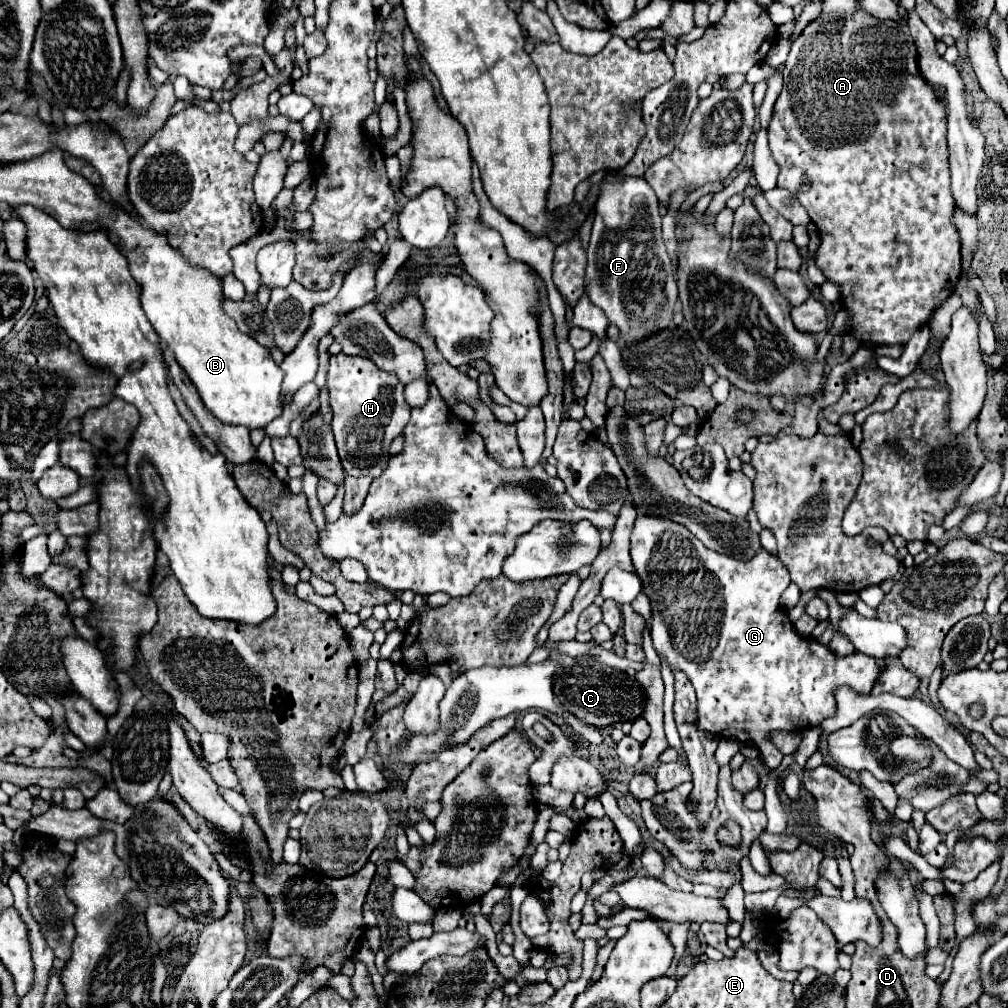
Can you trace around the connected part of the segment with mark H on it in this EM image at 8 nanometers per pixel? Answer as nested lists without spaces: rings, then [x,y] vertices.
[[[343,352],[331,356],[327,370],[329,400],[333,408],[333,434],[347,476],[377,478],[389,464],[389,446],[409,422],[411,406],[403,398],[403,386],[391,374],[377,370],[367,358],[351,358]]]

